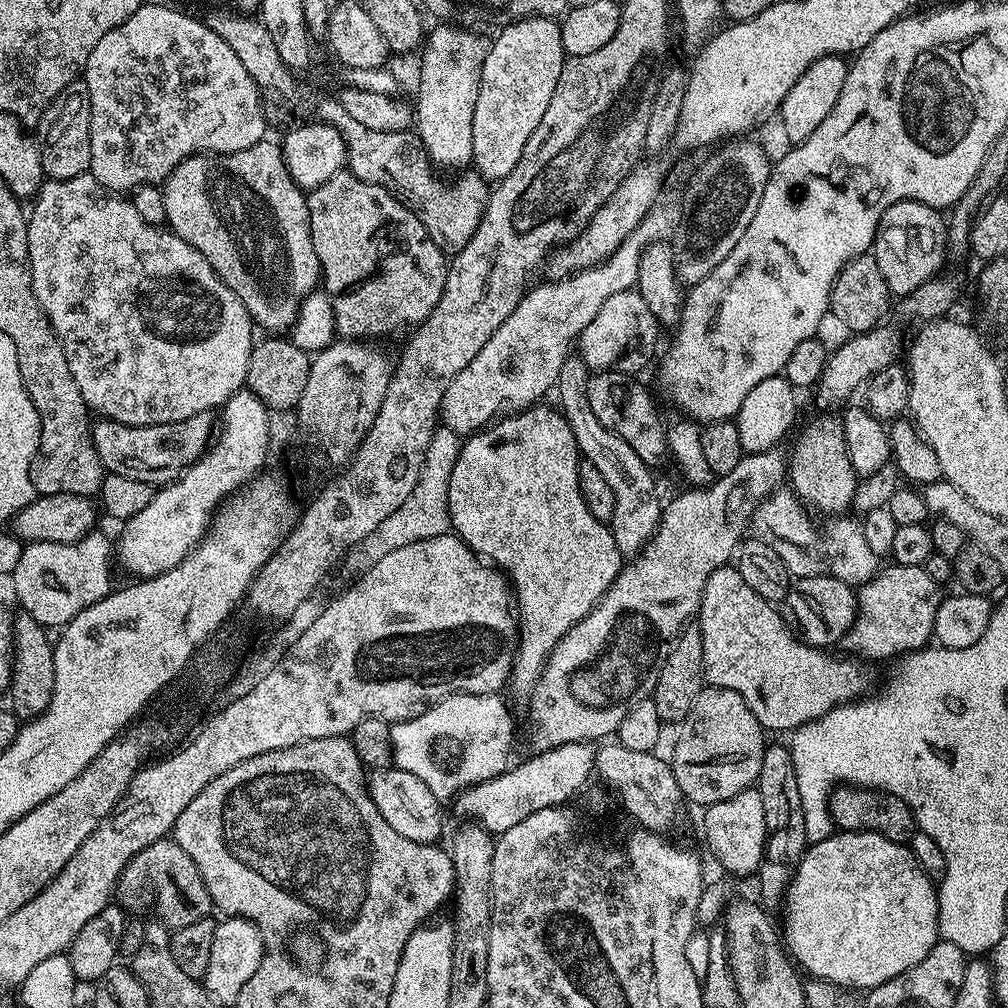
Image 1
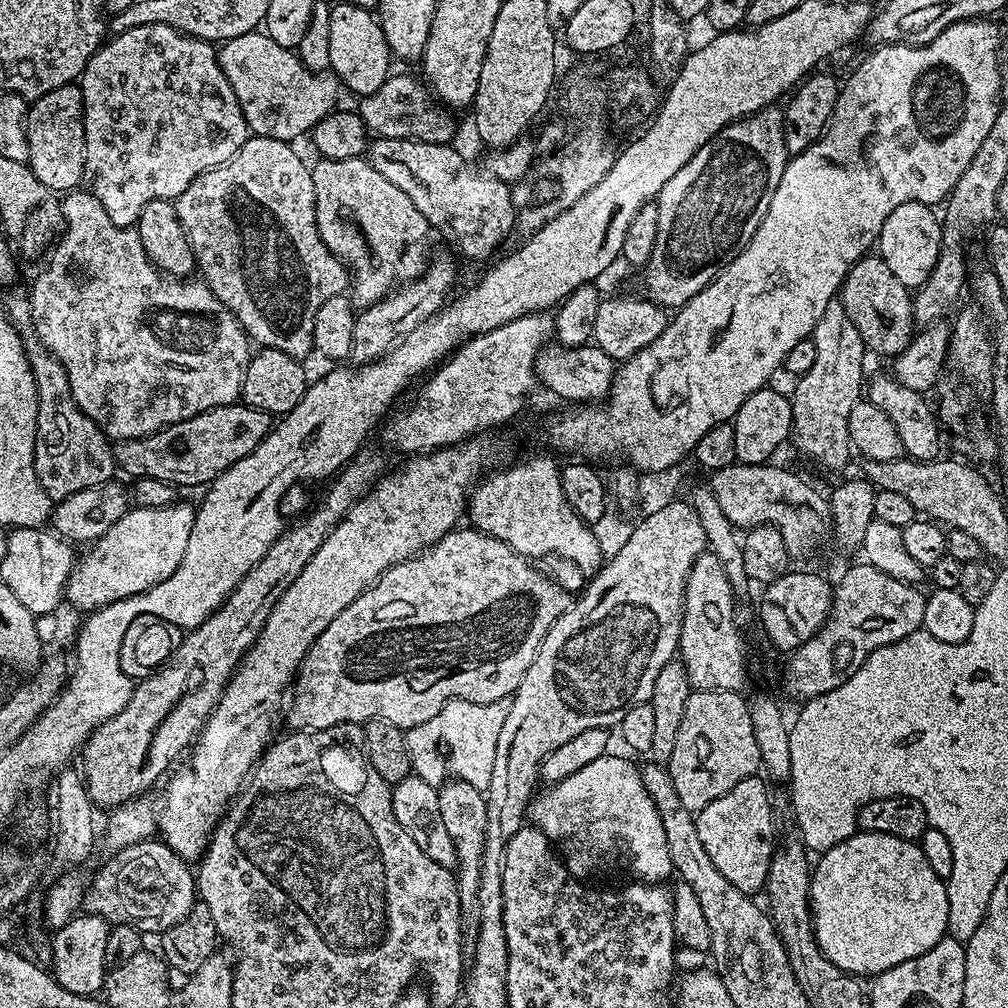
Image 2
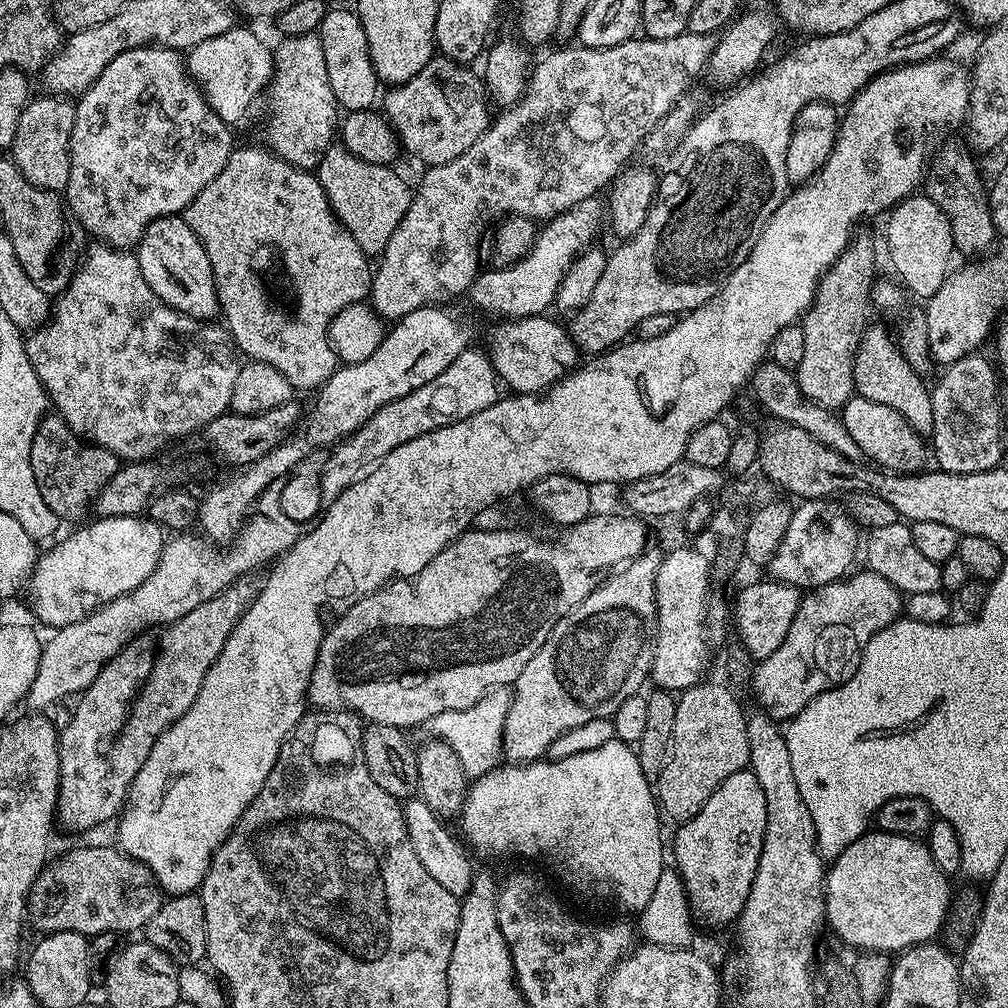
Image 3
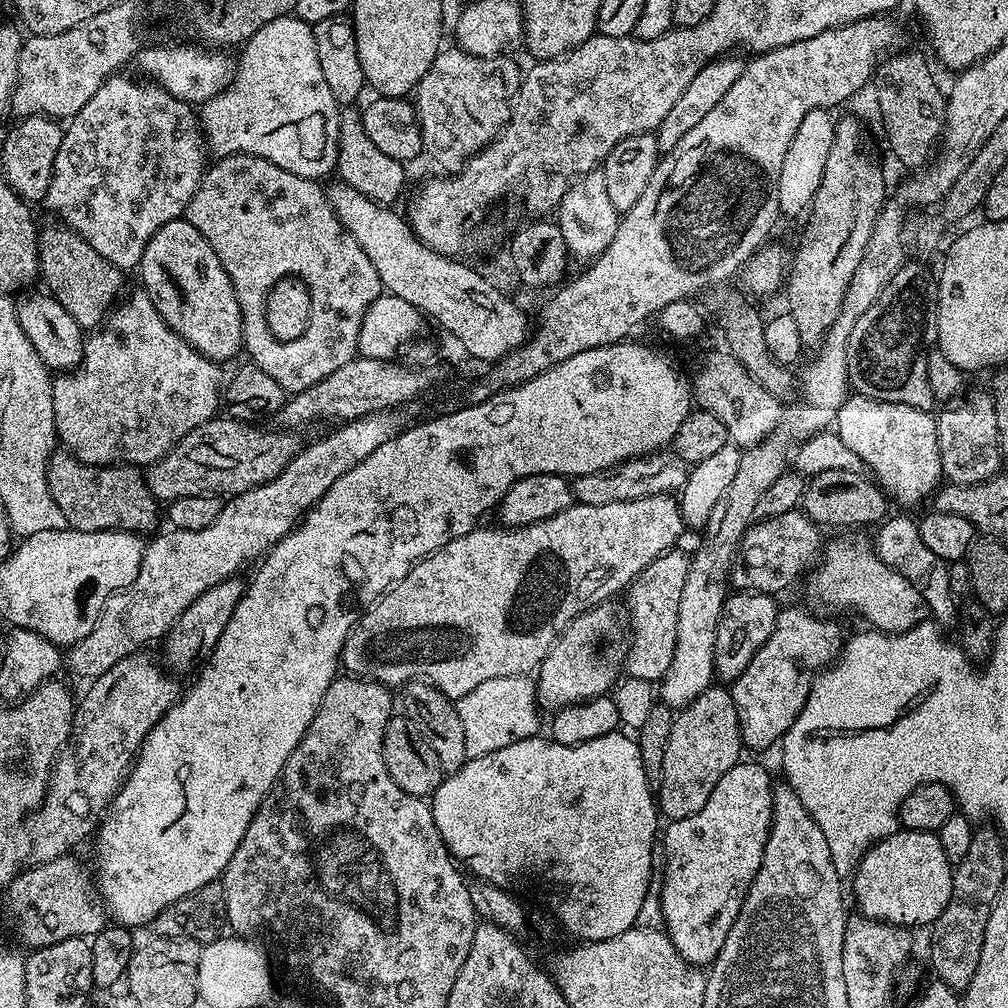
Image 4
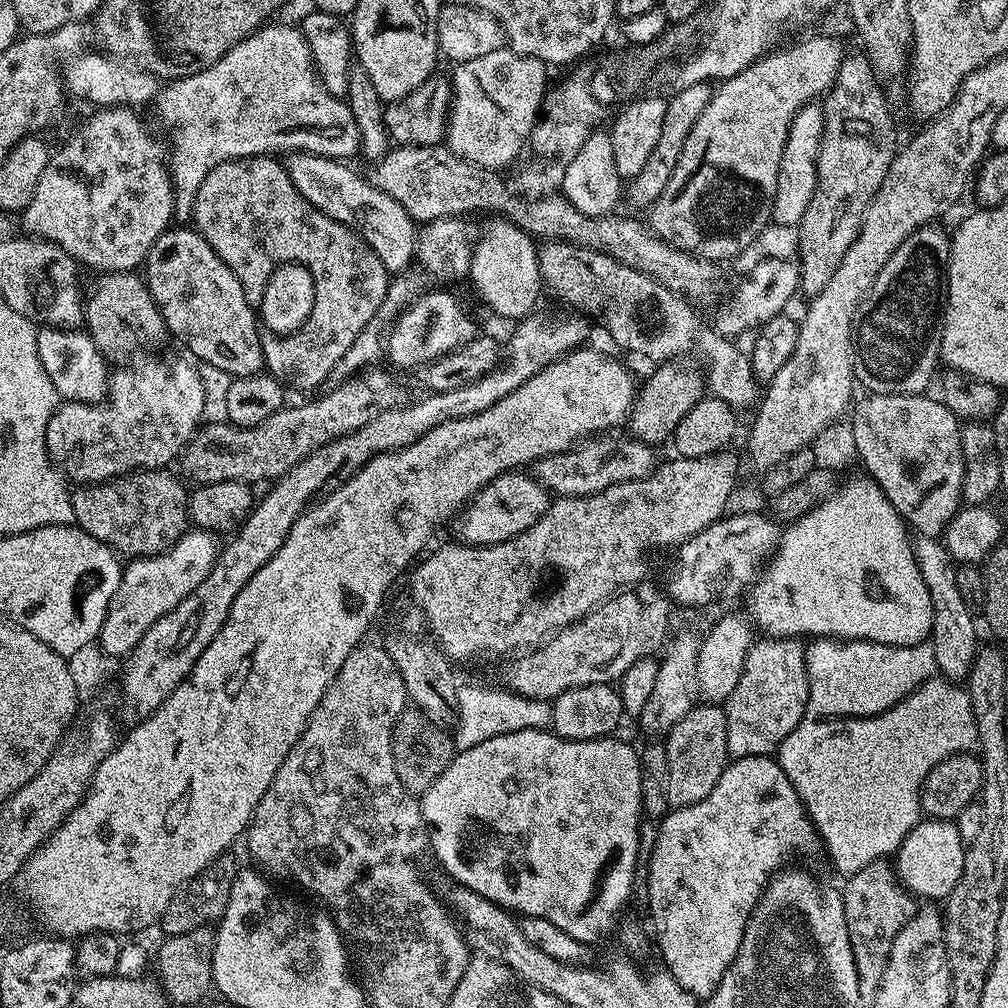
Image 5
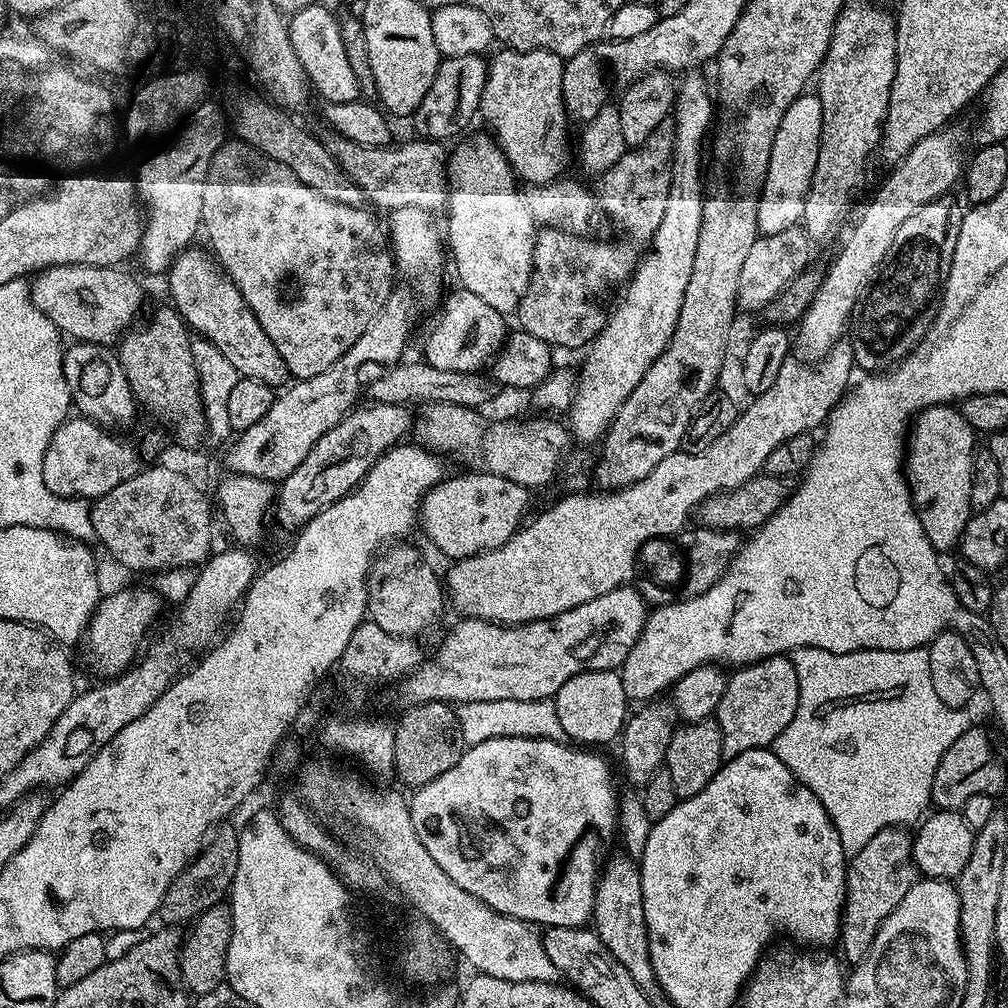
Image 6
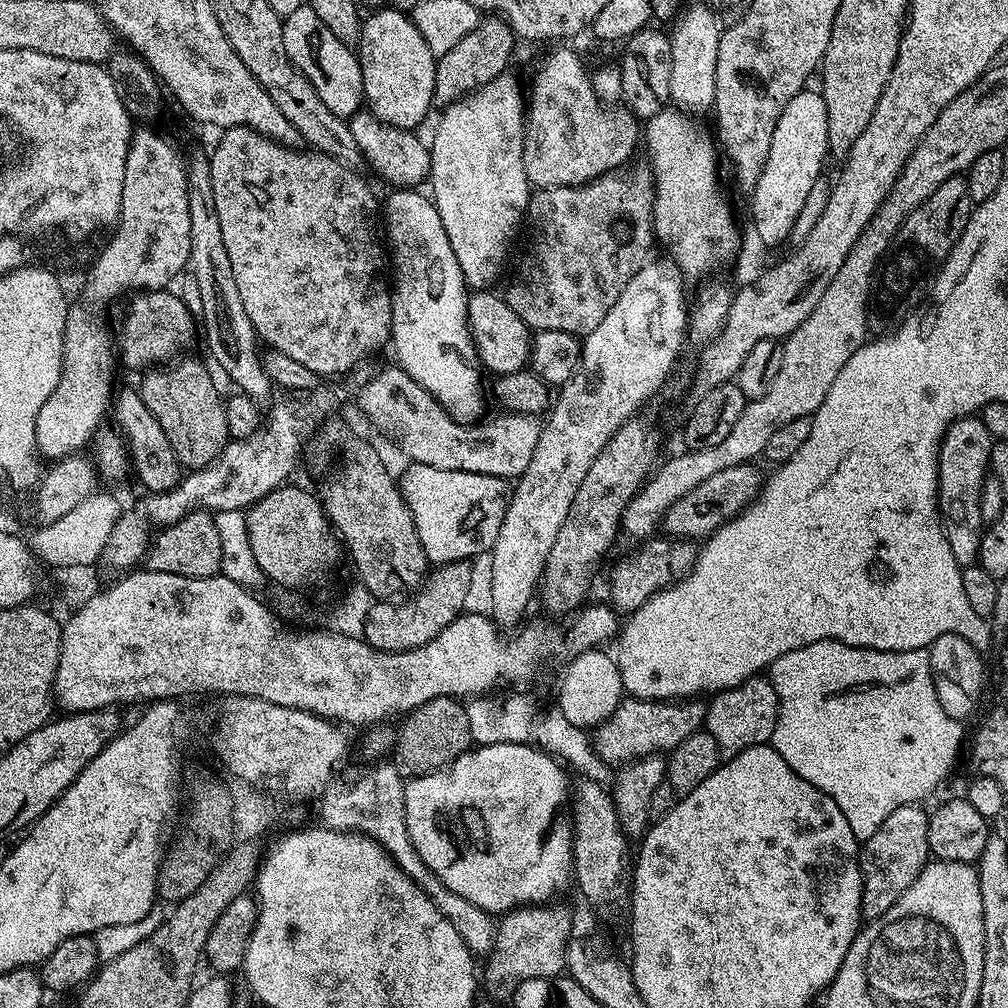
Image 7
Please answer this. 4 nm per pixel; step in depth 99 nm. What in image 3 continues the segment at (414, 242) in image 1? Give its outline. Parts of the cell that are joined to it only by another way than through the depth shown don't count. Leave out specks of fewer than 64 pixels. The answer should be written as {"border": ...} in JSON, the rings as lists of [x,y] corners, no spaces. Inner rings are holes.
{"border":[[[333,142],[324,151],[324,156],[314,172],[340,227],[350,233],[360,249],[372,258],[383,253],[412,201],[413,189],[410,184],[408,188],[407,182],[396,170],[386,164],[366,162],[344,148],[343,143]]]}

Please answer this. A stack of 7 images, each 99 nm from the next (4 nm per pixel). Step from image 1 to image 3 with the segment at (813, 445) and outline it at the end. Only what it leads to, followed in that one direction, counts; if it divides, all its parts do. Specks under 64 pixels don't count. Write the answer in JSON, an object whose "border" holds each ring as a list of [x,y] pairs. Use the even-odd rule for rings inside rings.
{"border":[[[857,231],[842,250],[840,257],[828,267],[828,273],[820,279],[820,284],[816,287],[816,297],[812,299],[812,304],[802,317],[804,330],[802,334],[802,362],[794,370],[794,375],[804,397],[811,404],[817,404],[820,408],[843,409],[845,402],[852,399],[854,395],[852,355],[856,353],[860,335],[864,333],[866,327],[864,311],[869,311],[870,293],[878,276],[875,264],[876,244],[872,241],[871,234]]]}

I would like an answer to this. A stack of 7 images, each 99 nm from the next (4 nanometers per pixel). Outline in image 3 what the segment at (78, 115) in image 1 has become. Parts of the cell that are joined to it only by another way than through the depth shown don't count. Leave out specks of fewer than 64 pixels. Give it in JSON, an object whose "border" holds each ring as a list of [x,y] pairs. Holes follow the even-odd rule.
{"border":[[[43,94],[29,99],[28,105],[22,110],[22,118],[18,118],[18,130],[14,134],[14,142],[10,149],[10,158],[18,166],[22,178],[42,190],[63,193],[70,176],[70,134],[74,130],[76,105],[71,99],[55,94]]]}

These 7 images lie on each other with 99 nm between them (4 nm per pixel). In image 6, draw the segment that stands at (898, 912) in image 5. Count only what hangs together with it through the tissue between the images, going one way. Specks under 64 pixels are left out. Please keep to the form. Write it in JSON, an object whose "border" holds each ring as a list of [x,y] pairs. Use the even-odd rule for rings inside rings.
{"border":[[[887,827],[870,838],[866,846],[849,861],[847,898],[838,940],[850,964],[864,959],[882,922],[915,884],[918,870],[913,862],[912,839],[905,827]]]}

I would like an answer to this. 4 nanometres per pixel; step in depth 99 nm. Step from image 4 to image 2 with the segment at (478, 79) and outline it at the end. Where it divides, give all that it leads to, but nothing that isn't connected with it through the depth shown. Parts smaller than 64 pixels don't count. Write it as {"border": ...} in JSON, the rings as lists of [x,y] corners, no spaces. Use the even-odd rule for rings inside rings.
{"border":[[[389,75],[388,81],[377,92],[359,101],[358,111],[369,133],[380,138],[421,140],[431,144],[449,143],[456,132],[456,124],[452,121],[453,113],[445,110],[439,103],[428,104],[430,89],[423,79],[396,75]]]}

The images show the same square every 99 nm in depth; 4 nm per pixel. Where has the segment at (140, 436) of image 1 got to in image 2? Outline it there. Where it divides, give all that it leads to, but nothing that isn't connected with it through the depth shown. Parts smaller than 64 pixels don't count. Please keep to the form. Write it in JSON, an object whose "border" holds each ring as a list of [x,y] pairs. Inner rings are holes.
{"border":[[[243,402],[227,404],[194,414],[186,422],[174,422],[149,436],[121,440],[115,445],[116,467],[121,473],[139,478],[149,476],[177,489],[207,486],[234,462],[246,458],[268,437],[274,427],[269,413],[249,408]]]}

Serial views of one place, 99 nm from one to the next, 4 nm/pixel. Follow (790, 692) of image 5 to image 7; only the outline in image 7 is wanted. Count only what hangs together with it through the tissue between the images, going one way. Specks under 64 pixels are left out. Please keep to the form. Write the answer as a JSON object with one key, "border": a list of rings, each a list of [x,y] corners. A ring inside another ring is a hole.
{"border":[[[763,675],[751,676],[733,688],[715,693],[707,701],[708,713],[704,719],[704,728],[718,742],[720,755],[731,758],[742,754],[742,750],[750,750],[750,746],[758,746],[771,741],[776,719],[780,713],[778,694],[774,690],[771,679]]]}

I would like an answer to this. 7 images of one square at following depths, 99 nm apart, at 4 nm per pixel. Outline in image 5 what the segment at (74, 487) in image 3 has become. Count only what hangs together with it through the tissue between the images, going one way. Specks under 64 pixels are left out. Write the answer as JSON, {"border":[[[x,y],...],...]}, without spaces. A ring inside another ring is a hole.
{"border":[[[150,468],[130,472],[127,476],[115,476],[112,480],[103,480],[101,484],[77,487],[72,492],[74,521],[86,534],[98,538],[98,542],[102,542],[121,557],[153,556],[164,552],[174,542],[178,542],[178,538],[182,538],[190,528],[188,518],[190,492],[189,489],[184,489],[185,481],[181,480],[172,473],[172,470]]]}

